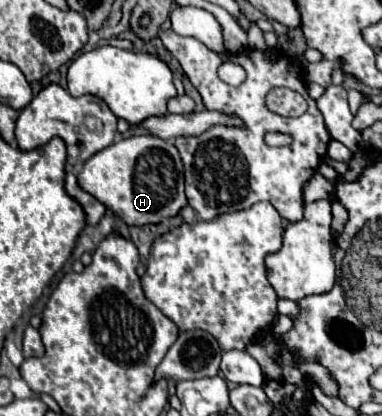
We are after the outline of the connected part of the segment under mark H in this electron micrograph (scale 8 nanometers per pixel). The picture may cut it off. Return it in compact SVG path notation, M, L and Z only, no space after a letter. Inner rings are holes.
M129 136L113 142L99 154L91 156L77 176L81 188L107 208L115 210L125 224L155 224L161 222L161 218L175 216L187 204L179 150L175 144L157 136Z

